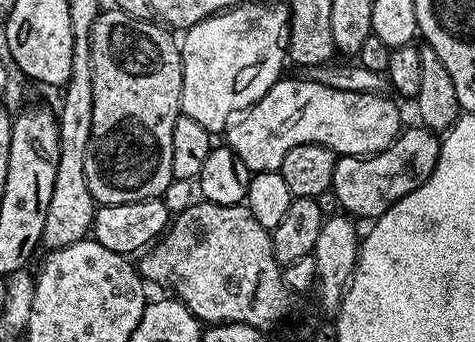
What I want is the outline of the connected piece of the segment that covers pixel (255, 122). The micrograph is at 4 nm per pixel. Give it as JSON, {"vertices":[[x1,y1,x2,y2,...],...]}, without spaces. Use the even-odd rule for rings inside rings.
{"vertices":[[282,77,255,106,230,122,224,142,253,173,280,171,285,154,308,143,330,147,338,156,378,155,403,130,401,111,388,97,385,93,344,92,300,77]]}

